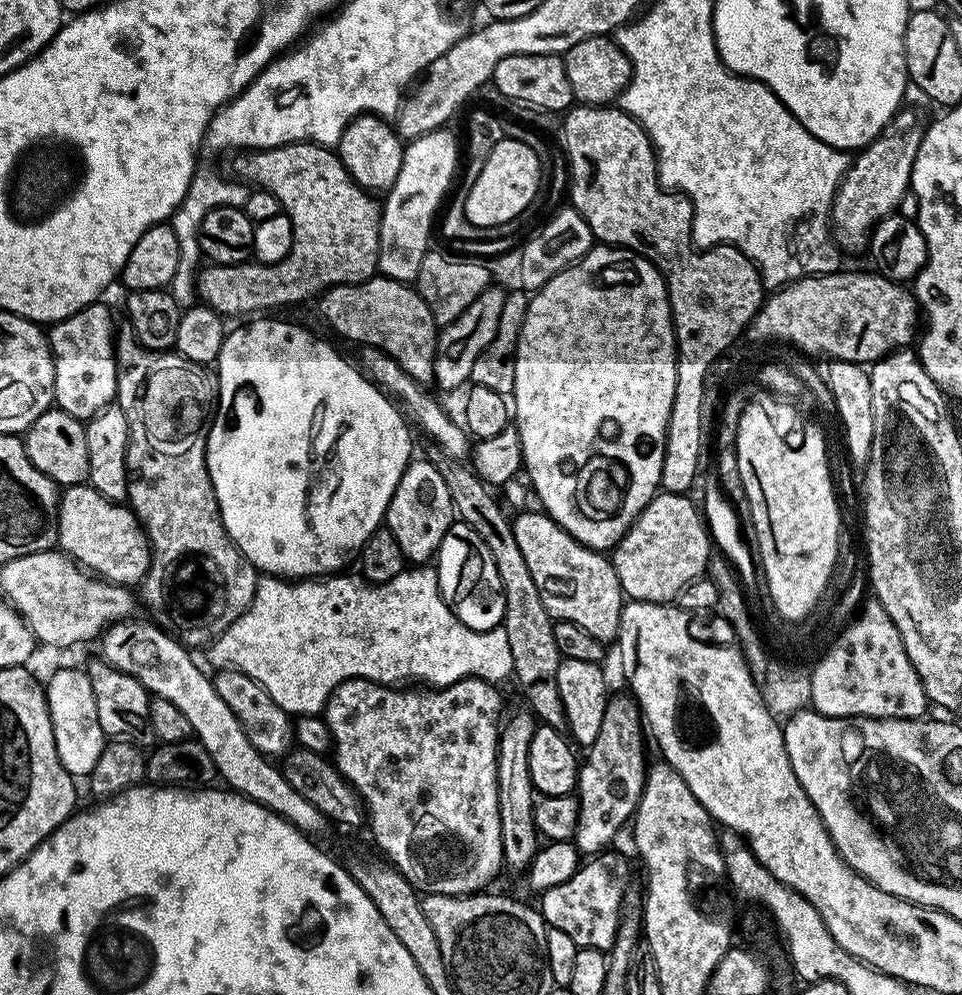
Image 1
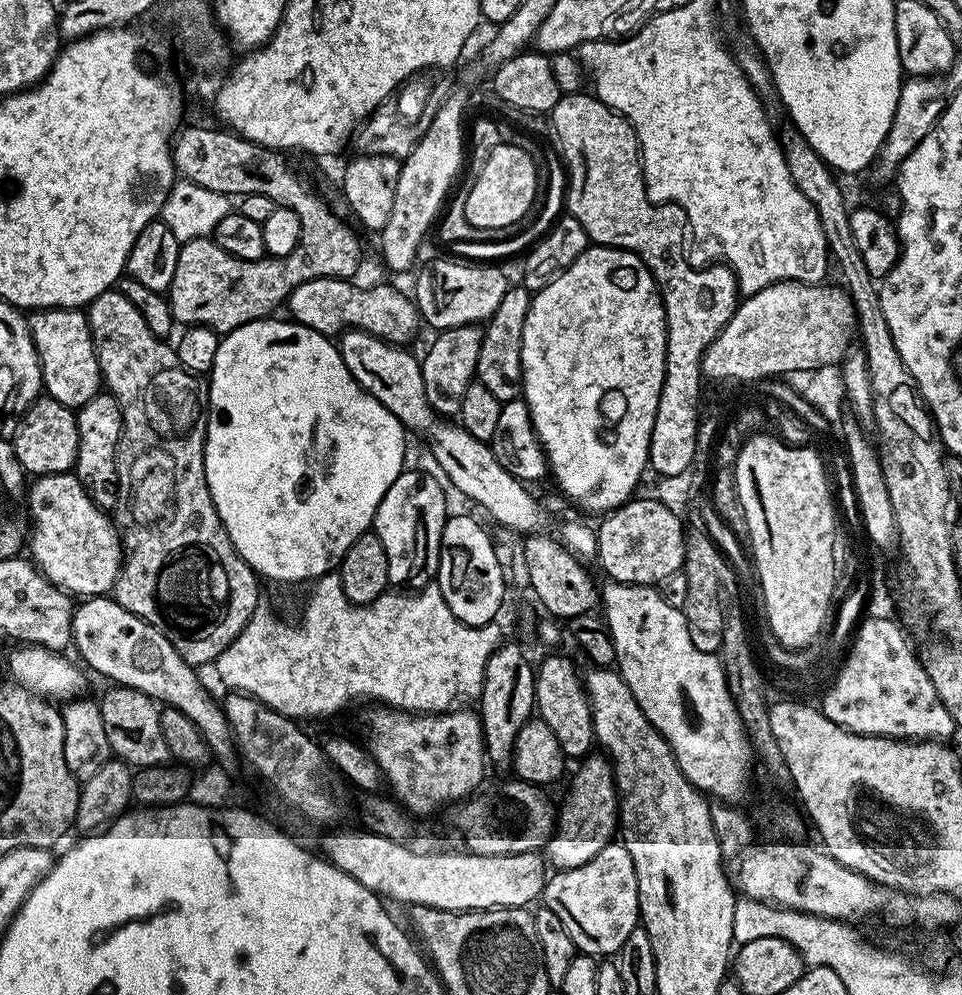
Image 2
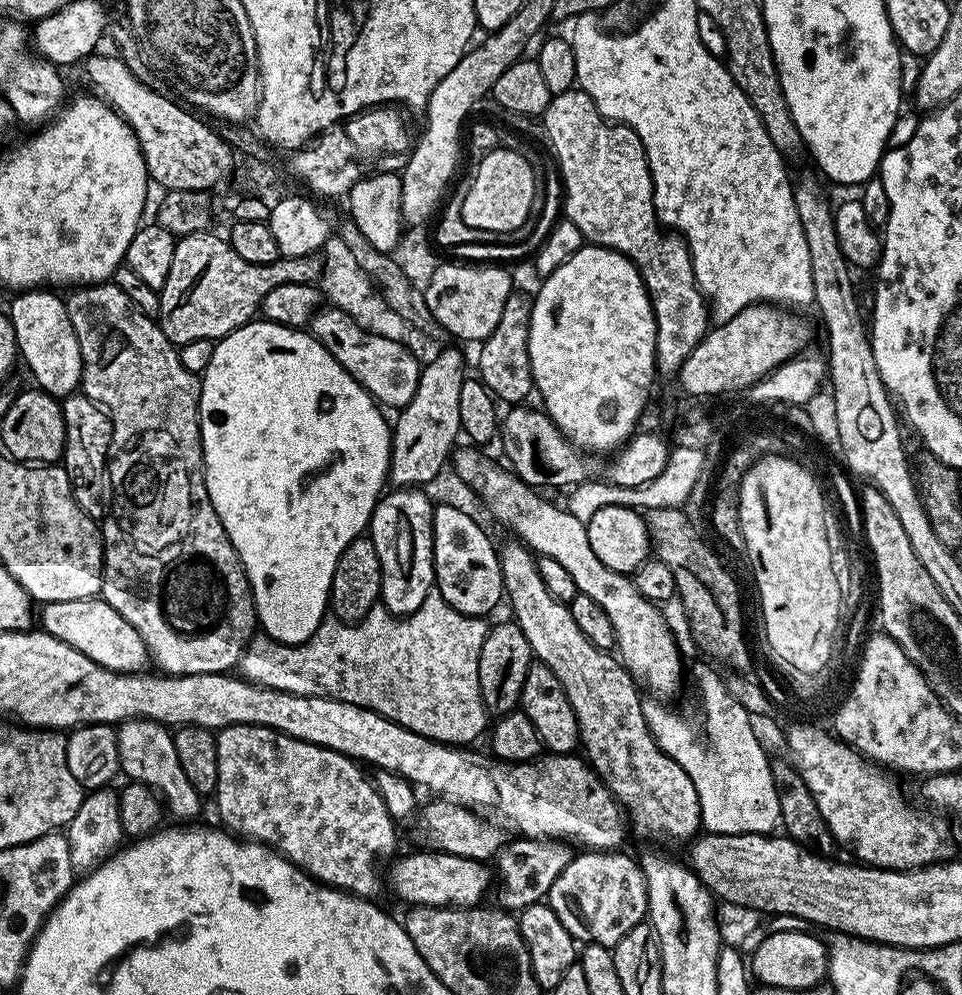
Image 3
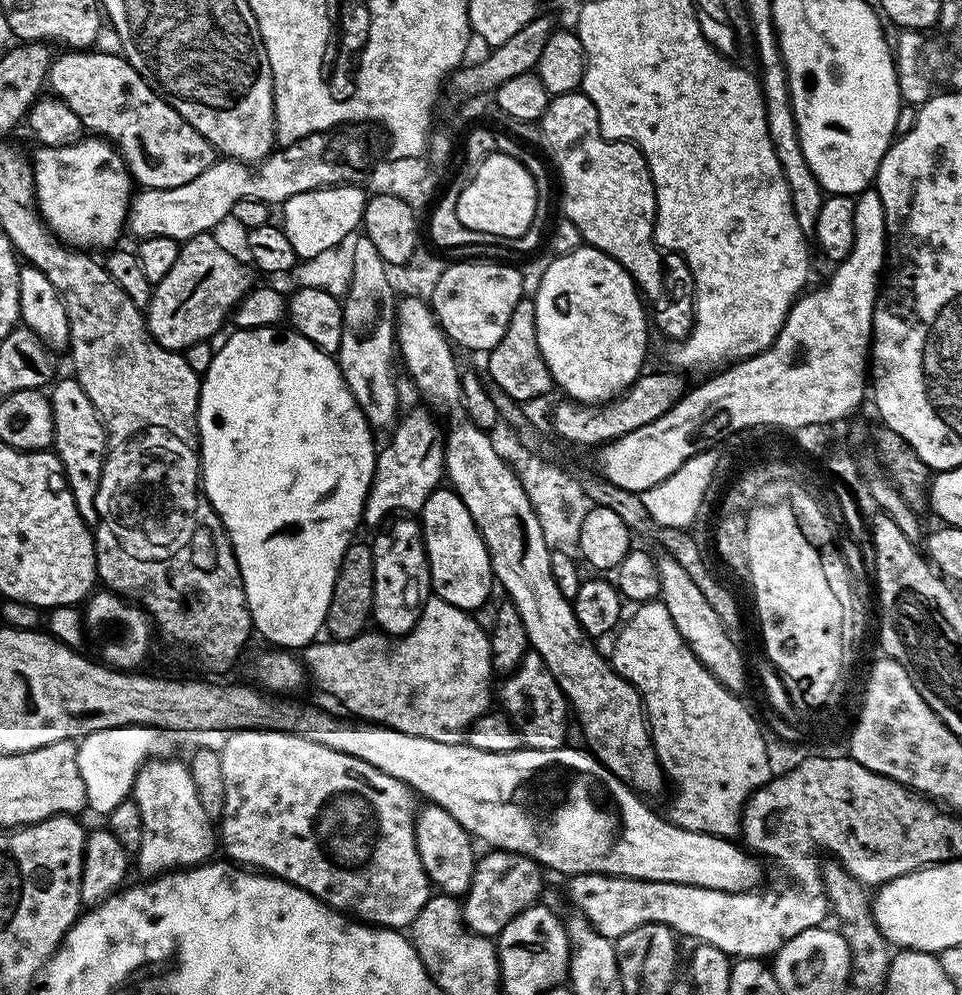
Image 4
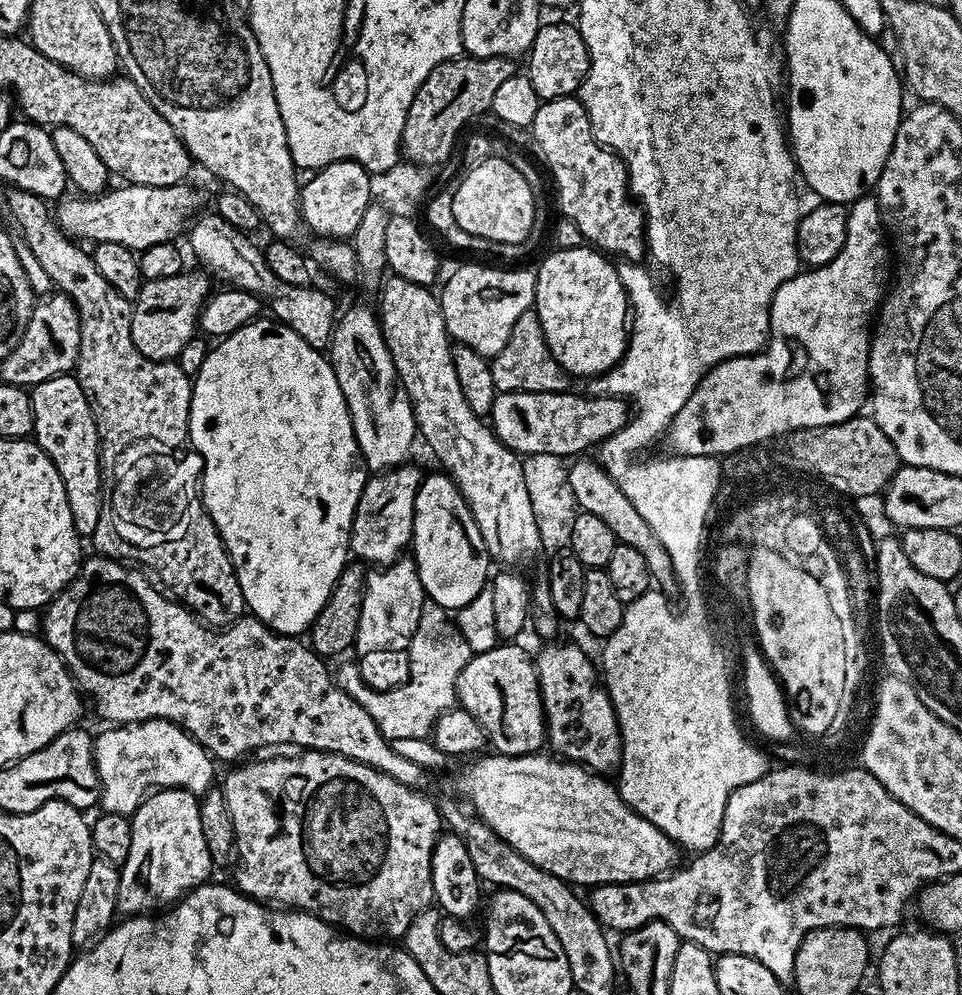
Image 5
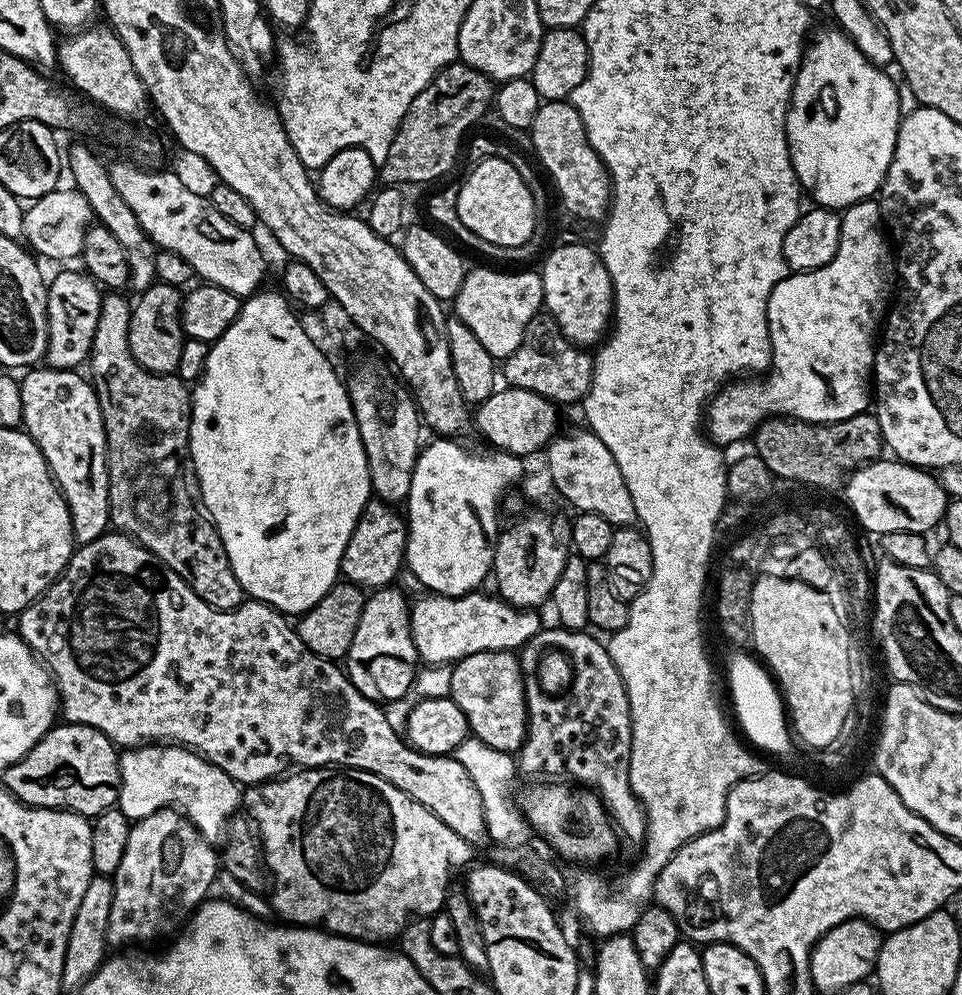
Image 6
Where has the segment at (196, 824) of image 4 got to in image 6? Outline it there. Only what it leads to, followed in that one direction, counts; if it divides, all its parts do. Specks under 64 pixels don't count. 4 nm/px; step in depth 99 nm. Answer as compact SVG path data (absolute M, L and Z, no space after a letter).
M163 808L135 821L130 830L130 839L126 842L126 854L122 854L122 862L114 877L114 906L110 906L108 923L109 945L144 944L159 936L171 937L209 899L211 892L208 891L216 880L216 868L218 872L217 849L202 838L200 831L181 812Z

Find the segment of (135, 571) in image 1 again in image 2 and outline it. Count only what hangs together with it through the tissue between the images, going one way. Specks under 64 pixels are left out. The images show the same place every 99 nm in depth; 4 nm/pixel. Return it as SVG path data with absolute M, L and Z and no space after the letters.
M59 472L42 476L29 490L36 529L30 532L31 559L49 585L73 592L77 598L107 597L115 589L125 551L122 536L108 521L109 513L92 500L79 476Z

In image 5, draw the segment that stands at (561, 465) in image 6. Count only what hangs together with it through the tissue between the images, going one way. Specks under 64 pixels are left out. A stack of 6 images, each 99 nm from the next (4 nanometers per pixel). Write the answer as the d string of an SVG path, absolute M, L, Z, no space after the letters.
M580 458L575 461L576 465L568 468L568 481L570 488L574 490L577 507L584 512L597 514L602 522L606 522L610 530L613 530L617 541L622 544L634 547L644 558L652 574L653 583L665 595L672 596L679 591L679 584L673 570L673 560L670 554L666 553L666 548L658 540L658 536L650 530L649 523L638 513L634 504L630 502L626 494L609 477L603 467L596 463Z

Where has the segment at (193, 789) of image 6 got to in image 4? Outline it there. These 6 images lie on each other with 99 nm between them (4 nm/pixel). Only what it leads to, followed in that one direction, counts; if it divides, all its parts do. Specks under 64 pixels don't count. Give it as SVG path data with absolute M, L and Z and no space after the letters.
M131 724L121 728L98 730L79 737L76 744L78 774L86 786L87 807L100 814L114 810L132 794L132 783L138 770L149 758L168 758L176 748L177 737L166 728L151 728L145 724Z

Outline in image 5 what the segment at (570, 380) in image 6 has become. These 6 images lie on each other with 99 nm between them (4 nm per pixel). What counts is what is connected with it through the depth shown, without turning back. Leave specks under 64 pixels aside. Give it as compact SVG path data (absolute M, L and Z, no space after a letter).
M530 310L518 318L514 330L510 332L510 342L502 346L497 356L491 357L494 386L497 393L512 391L567 392L569 391L569 373L557 362L550 346L546 342L546 334L542 330L542 322L535 310Z

